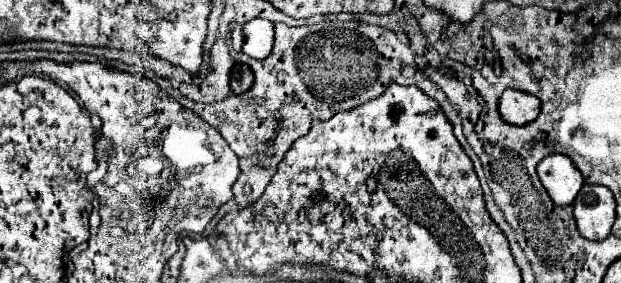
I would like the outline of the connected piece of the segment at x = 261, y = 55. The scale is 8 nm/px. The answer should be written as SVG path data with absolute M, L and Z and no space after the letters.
M253 19L243 27L243 53L253 59L265 59L273 47L273 23L267 19Z

